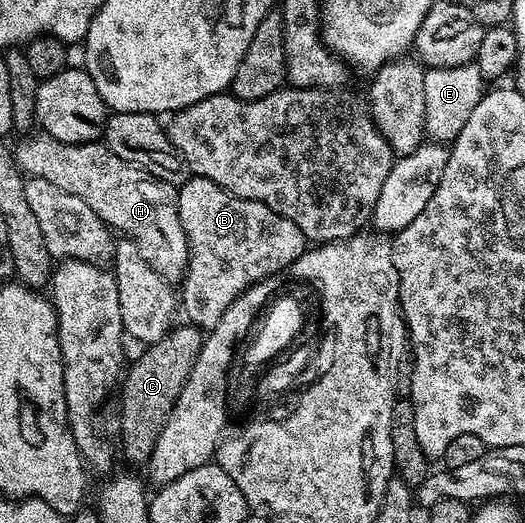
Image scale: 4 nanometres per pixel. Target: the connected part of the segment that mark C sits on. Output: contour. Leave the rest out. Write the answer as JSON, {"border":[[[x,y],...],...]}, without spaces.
{"border":[[[183,322],[180,328],[179,325],[172,327],[165,339],[146,345],[132,364],[130,361],[121,380],[123,393],[119,396],[123,456],[129,463],[146,465],[147,459],[153,454],[157,437],[161,435],[161,430],[165,430],[165,422],[169,422],[169,414],[173,414],[173,406],[189,378],[189,370],[193,370],[193,362],[197,362],[197,354],[203,348],[203,337],[200,329]]]}

